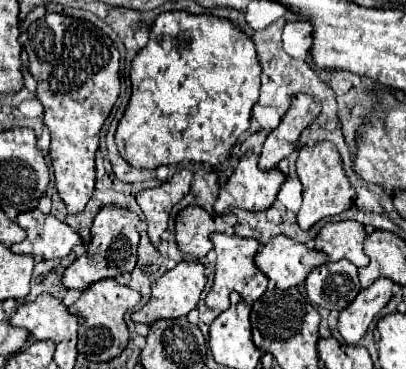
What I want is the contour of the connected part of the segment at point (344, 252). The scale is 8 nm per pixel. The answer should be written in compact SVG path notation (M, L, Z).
M355 220L327 222L315 238L315 248L325 252L331 262L345 258L353 262L357 268L363 268L369 264L369 256L363 252L363 240L365 240L363 224Z

